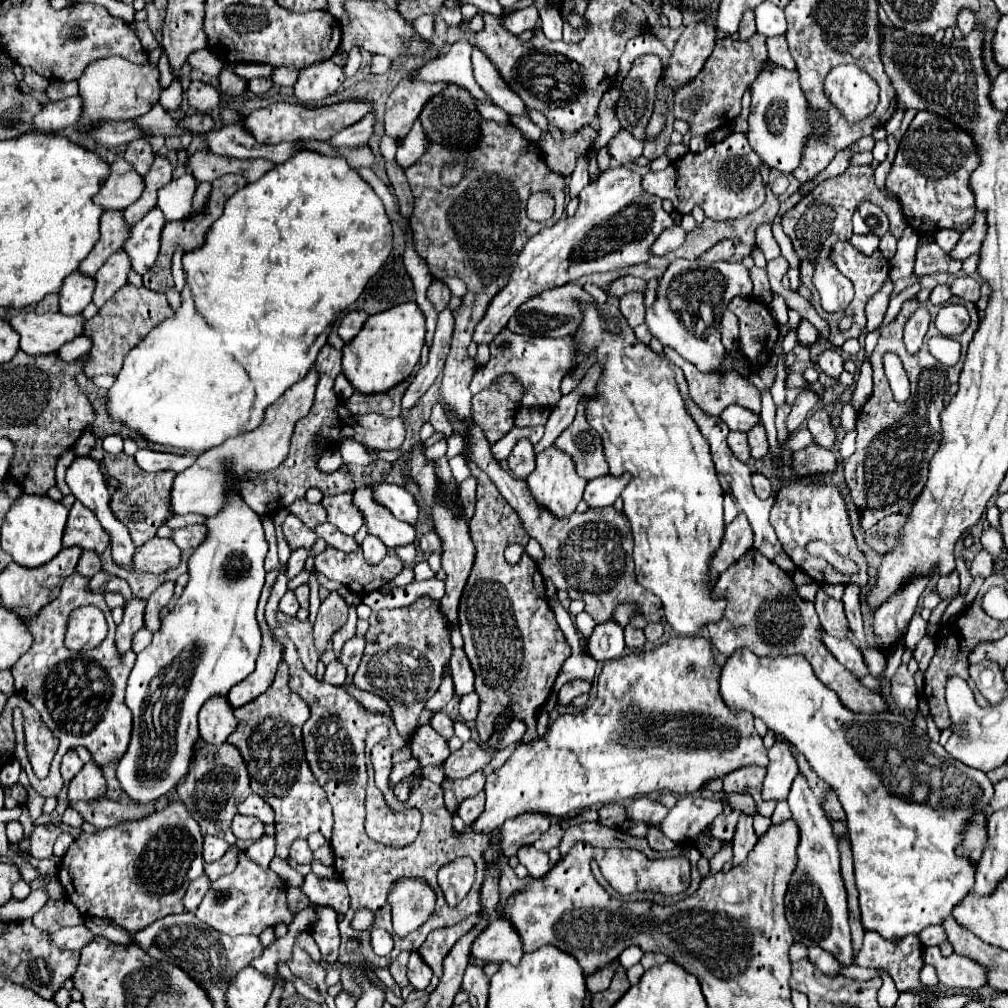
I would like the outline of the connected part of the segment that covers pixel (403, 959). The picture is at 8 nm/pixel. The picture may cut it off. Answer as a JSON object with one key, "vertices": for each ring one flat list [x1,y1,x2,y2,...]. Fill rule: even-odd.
{"vertices":[[402,952,400,954,400,959,398,959,396,963,392,963,392,967,390,967,390,973,392,973,394,981,396,981,400,987,406,987,406,985,408,985,408,977,406,977,406,963,408,963,409,956,410,952]]}

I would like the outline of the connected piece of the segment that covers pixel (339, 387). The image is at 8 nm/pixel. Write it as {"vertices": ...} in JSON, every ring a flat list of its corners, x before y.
{"vertices":[[340,374,336,377,334,382,334,390,340,397,345,399,350,397,355,391,353,386,343,374]]}

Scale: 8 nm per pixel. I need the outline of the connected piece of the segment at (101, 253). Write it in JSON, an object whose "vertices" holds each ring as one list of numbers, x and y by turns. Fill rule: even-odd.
{"vertices":[[116,209,104,211,102,221,100,221,100,233,102,235,100,235,96,247,82,261,80,271,84,275,94,275,106,263,106,259,112,253,116,253,116,251,120,251,124,247,126,239,130,237,130,229,132,227,124,221,122,211,116,211]]}

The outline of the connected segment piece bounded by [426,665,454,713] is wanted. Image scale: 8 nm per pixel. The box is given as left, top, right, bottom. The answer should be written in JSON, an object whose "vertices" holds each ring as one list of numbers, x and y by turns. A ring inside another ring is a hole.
{"vertices":[[446,665,446,667,444,667,442,683,440,683,438,691,428,699,426,709,430,709,432,713,436,713,436,711,440,711,452,697,454,697,454,683,452,683,452,677,450,677,450,673,448,673,448,665]]}

